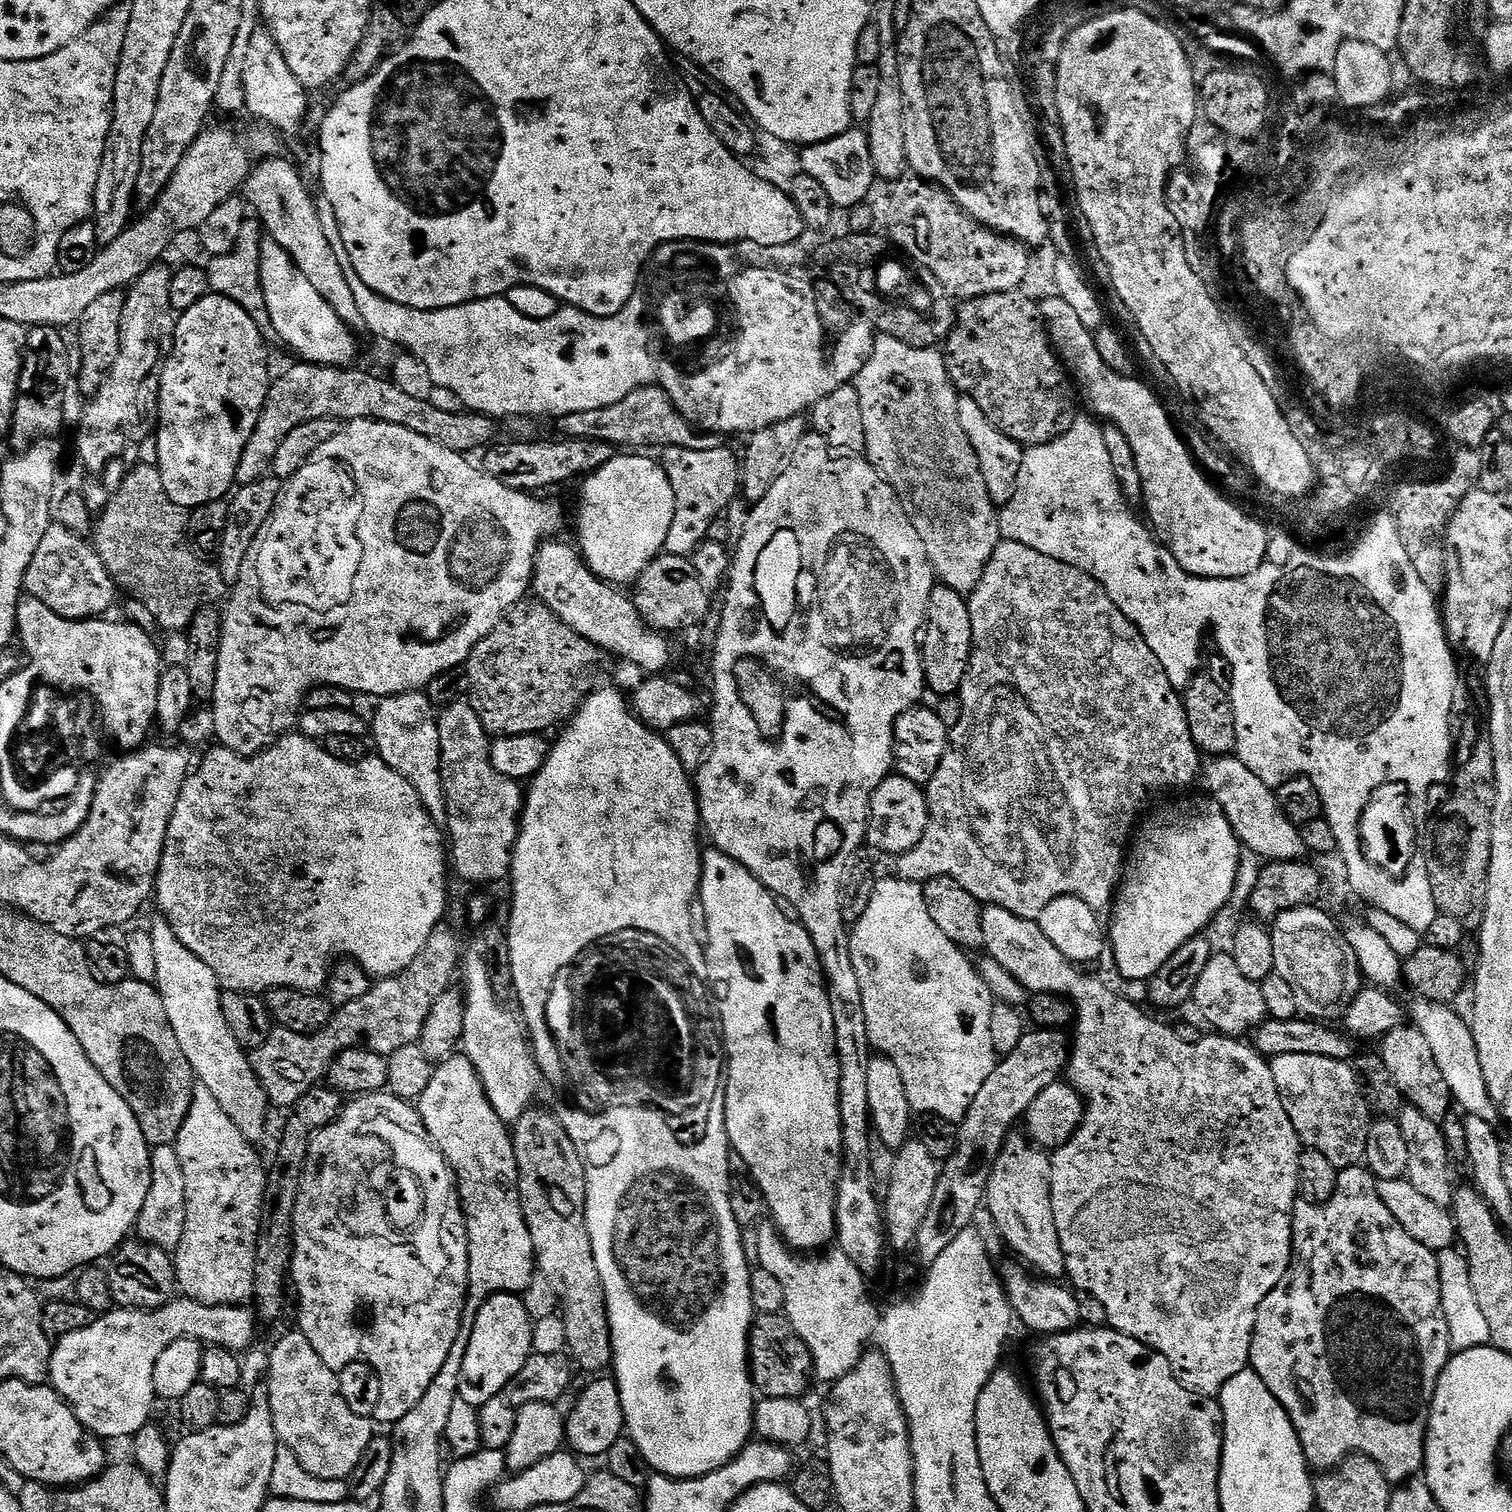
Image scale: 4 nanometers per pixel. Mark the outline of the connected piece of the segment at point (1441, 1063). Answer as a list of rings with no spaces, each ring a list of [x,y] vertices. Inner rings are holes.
[[[1413,999],[1410,1005],[1411,1023],[1430,1042],[1430,1050],[1434,1053],[1434,1062],[1438,1062],[1438,1070],[1442,1070],[1442,1078],[1446,1078],[1446,1086],[1450,1090],[1453,1101],[1465,1108],[1468,1116],[1486,1118],[1486,1122],[1495,1125],[1498,1120],[1498,1106],[1490,1098],[1490,1090],[1486,1090],[1486,1077],[1482,1075],[1482,1065],[1478,1062],[1478,1046],[1474,1046],[1474,1034],[1469,1021],[1455,1012],[1455,1007],[1447,1004],[1435,1004],[1433,1000]]]

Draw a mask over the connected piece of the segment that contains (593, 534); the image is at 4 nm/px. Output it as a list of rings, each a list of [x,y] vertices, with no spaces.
[[[621,455],[618,462],[602,466],[587,477],[580,492],[580,509],[576,512],[576,532],[580,535],[578,548],[589,570],[613,586],[631,585],[648,563],[664,552],[666,534],[670,534],[670,522],[674,522],[674,486],[670,486],[670,478],[663,467],[648,456],[651,455]]]

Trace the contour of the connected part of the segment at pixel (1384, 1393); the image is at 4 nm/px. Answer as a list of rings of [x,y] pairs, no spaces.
[[[1367,1167],[1339,1169],[1334,1194],[1325,1204],[1311,1204],[1297,1199],[1292,1211],[1292,1265],[1288,1272],[1266,1294],[1262,1306],[1258,1306],[1258,1318],[1250,1346],[1250,1368],[1266,1382],[1268,1389],[1288,1412],[1292,1425],[1304,1447],[1304,1456],[1309,1465],[1320,1470],[1335,1470],[1353,1454],[1369,1456],[1384,1471],[1389,1485],[1400,1486],[1411,1481],[1424,1467],[1424,1440],[1428,1436],[1428,1419],[1432,1413],[1432,1399],[1436,1393],[1442,1370],[1454,1355],[1452,1334],[1444,1313],[1444,1280],[1440,1277],[1441,1257],[1430,1251],[1418,1238],[1414,1238],[1390,1214],[1386,1202],[1380,1197],[1380,1185]]]

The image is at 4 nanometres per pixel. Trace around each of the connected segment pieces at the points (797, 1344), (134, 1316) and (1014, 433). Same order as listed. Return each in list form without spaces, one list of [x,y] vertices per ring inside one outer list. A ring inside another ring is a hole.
[[[768,1310],[753,1319],[752,1330],[748,1334],[748,1359],[753,1385],[761,1397],[800,1400],[807,1394],[808,1387],[814,1384],[812,1355],[806,1346],[806,1342],[802,1342],[802,1338],[794,1330],[791,1322],[788,1321],[787,1315]]]
[[[174,1298],[169,1304],[160,1308],[121,1308],[97,1315],[86,1330],[74,1330],[74,1334],[66,1334],[55,1341],[52,1349],[52,1361],[48,1371],[51,1387],[74,1410],[78,1422],[82,1422],[85,1430],[102,1440],[107,1438],[132,1438],[141,1432],[153,1419],[152,1403],[158,1397],[154,1390],[152,1371],[154,1362],[162,1355],[162,1350],[170,1346],[170,1342],[178,1342],[182,1338],[207,1342],[214,1348],[227,1348],[229,1352],[244,1354],[244,1351],[256,1340],[256,1324],[258,1317],[251,1307],[231,1304],[230,1306],[206,1306],[202,1302],[194,1302],[187,1298]]]
[[[1020,290],[999,292],[998,294],[990,294],[989,296],[975,297],[973,300],[963,301],[955,309],[956,324],[942,344],[942,355],[946,362],[948,376],[952,379],[952,384],[955,386],[957,393],[974,398],[974,402],[978,402],[978,406],[982,406],[982,414],[986,414],[986,418],[990,418],[990,422],[994,422],[994,426],[998,426],[998,430],[1002,430],[1002,434],[1014,438],[1014,442],[1018,442],[1022,446],[1035,446],[1037,444],[1050,443],[1054,438],[1066,434],[1066,430],[1070,430],[1070,426],[1074,426],[1078,415],[1078,409],[1076,409],[1078,392],[1070,383],[1070,377],[1060,357],[1056,355],[1056,350],[1053,348],[1051,340],[1048,338],[1048,329],[1044,326],[1044,319],[1040,317],[1037,301],[1035,299],[1032,301],[1030,297],[1023,296],[1024,294]]]

